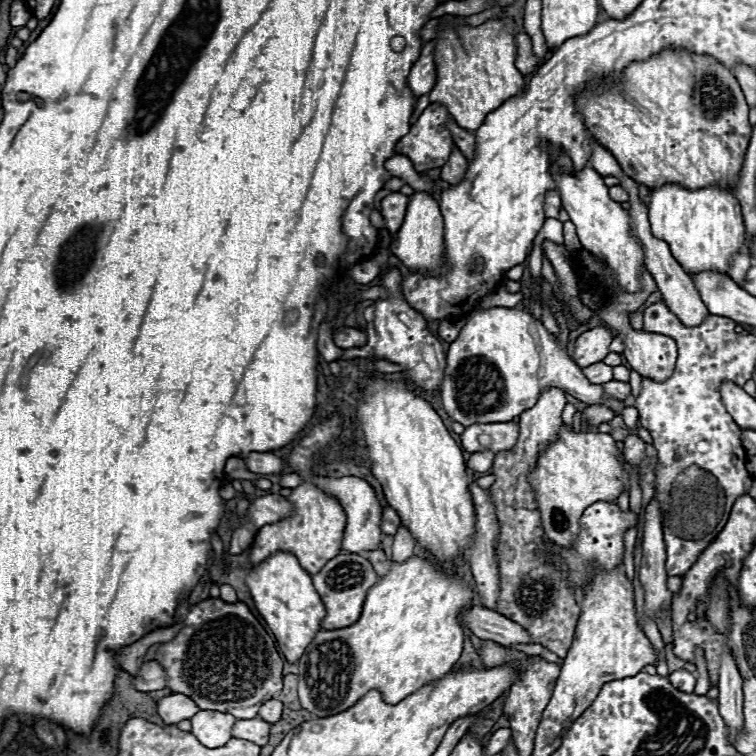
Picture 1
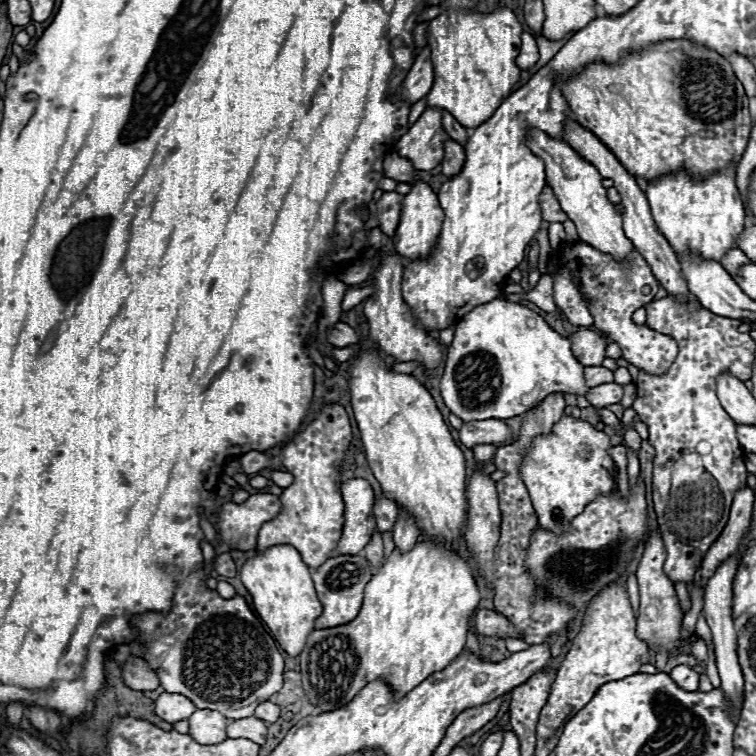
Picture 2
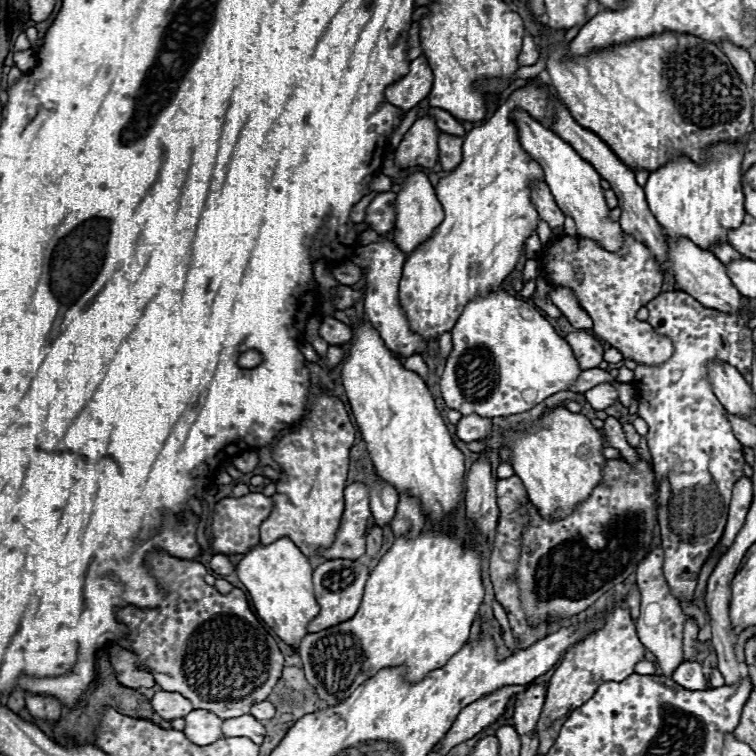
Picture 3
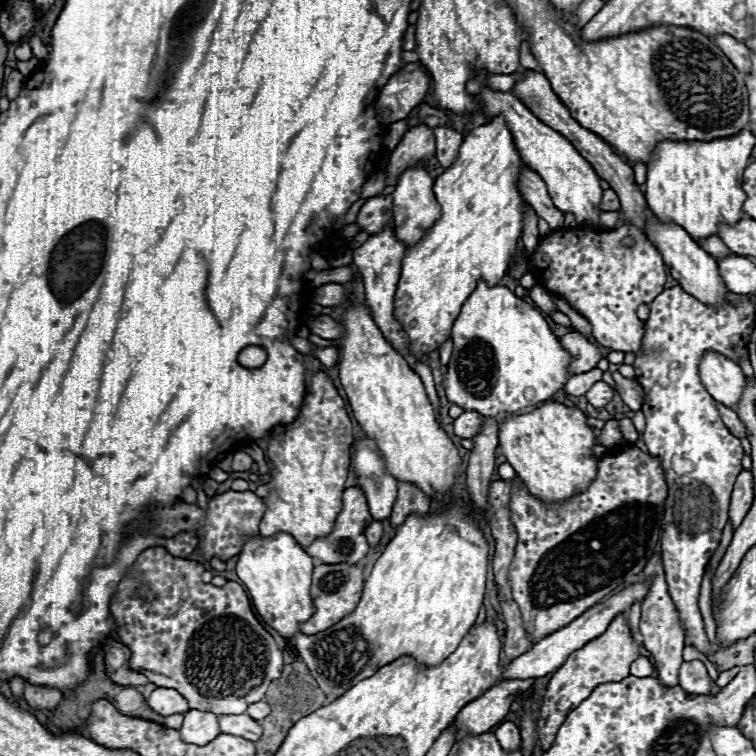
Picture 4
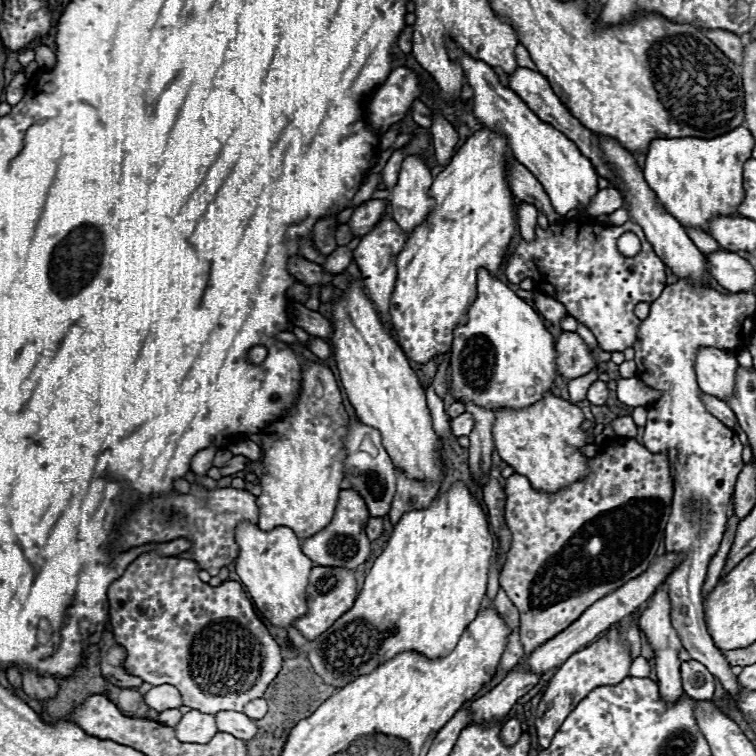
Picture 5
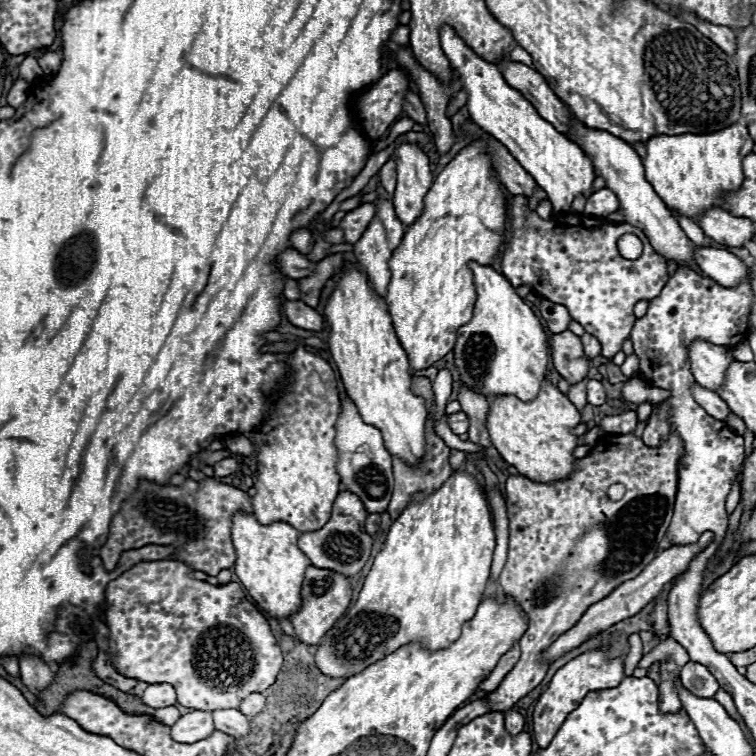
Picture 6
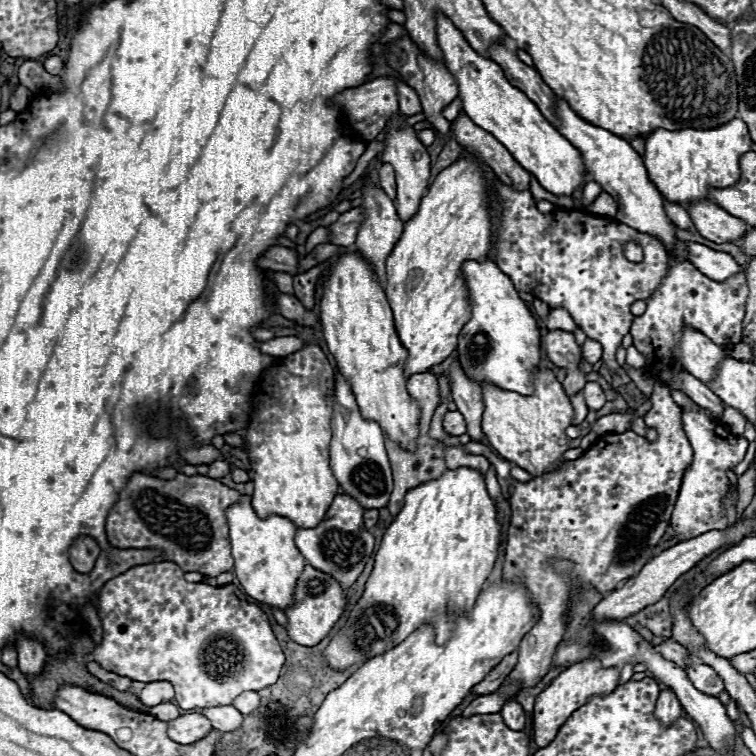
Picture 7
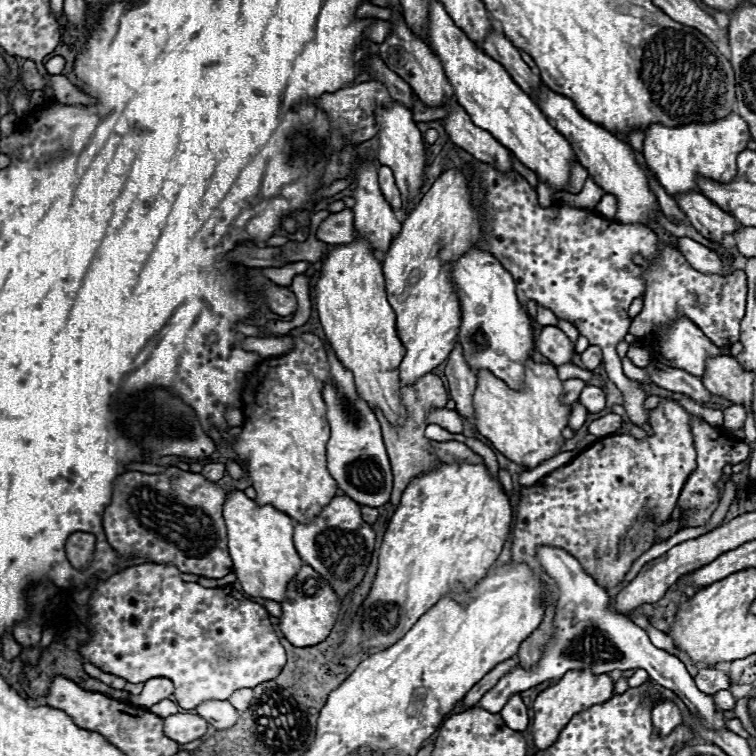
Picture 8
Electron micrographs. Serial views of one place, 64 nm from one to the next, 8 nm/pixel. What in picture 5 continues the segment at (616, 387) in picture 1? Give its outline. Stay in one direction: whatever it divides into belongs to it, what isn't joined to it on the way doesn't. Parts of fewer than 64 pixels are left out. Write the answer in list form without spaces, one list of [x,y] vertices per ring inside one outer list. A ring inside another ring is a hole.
[[[596,380],[596,382],[590,386],[590,390],[588,390],[588,400],[590,400],[590,404],[594,404],[594,406],[606,404],[608,396],[610,396],[610,390],[608,390],[606,382],[602,382],[602,380]]]

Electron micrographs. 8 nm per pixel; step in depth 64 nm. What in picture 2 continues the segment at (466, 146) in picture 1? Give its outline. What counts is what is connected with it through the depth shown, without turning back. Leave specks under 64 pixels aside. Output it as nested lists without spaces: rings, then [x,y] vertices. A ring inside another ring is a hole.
[[[448,112],[442,114],[442,126],[444,126],[444,130],[448,132],[448,136],[450,136],[454,142],[466,146],[466,142],[468,142],[468,130],[466,130],[464,126],[460,126]]]

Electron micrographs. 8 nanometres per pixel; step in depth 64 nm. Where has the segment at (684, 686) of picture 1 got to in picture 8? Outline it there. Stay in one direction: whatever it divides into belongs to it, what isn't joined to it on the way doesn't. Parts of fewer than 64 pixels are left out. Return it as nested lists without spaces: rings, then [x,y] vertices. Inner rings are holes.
[[[716,668],[698,670],[698,674],[694,676],[694,682],[696,682],[698,690],[702,690],[706,694],[716,694],[716,692],[726,690],[730,686],[728,676],[722,670],[716,670]]]

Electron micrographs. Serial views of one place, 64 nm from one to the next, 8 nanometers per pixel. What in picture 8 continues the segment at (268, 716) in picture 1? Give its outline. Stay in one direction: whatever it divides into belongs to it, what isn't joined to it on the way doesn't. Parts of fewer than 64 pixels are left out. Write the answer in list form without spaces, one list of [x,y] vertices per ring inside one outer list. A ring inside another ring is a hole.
[[[244,688],[244,690],[238,690],[230,696],[230,704],[238,710],[238,712],[244,712],[246,708],[250,708],[252,704],[252,698],[254,698],[254,692],[250,688]]]

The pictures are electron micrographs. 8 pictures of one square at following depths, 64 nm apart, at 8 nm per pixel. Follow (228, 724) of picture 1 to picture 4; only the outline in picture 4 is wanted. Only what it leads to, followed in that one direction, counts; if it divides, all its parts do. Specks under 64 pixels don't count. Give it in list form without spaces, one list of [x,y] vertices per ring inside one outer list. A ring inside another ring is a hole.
[[[190,710],[184,714],[184,724],[180,728],[182,740],[196,744],[196,746],[206,746],[212,742],[218,734],[218,716],[212,712],[200,712],[200,710]]]

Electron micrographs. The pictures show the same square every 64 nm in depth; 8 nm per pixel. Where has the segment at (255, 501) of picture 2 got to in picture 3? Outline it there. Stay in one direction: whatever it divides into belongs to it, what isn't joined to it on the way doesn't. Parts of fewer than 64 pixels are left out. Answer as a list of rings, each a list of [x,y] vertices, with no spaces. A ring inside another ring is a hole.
[[[248,494],[242,498],[220,500],[214,508],[214,522],[216,524],[210,524],[210,528],[212,528],[212,540],[210,540],[212,552],[230,556],[230,554],[244,554],[250,548],[254,548],[260,542],[260,538],[258,538],[260,524],[264,522],[264,518],[270,516],[272,508],[274,508],[274,500],[270,496],[264,496],[264,494]]]

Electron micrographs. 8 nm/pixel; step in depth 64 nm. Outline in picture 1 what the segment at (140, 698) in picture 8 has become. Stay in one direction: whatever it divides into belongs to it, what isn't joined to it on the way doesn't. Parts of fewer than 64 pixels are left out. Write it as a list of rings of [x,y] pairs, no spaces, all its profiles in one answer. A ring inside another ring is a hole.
[[[182,694],[164,696],[158,702],[158,714],[166,724],[178,724],[182,720],[190,720],[198,710],[200,708],[194,704],[194,700]]]

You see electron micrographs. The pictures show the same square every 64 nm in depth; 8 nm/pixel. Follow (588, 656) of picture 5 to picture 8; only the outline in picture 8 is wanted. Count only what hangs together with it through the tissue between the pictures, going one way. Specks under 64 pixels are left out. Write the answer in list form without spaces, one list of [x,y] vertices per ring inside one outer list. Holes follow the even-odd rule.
[[[590,670],[566,672],[566,676],[562,676],[556,684],[552,684],[544,692],[540,692],[538,698],[534,700],[534,724],[532,724],[534,744],[540,750],[548,748],[550,744],[554,744],[554,740],[558,738],[558,732],[572,720],[574,714],[588,710],[594,704],[606,702],[612,694],[614,694],[614,680],[612,680],[610,672],[606,672],[606,674],[592,674]]]

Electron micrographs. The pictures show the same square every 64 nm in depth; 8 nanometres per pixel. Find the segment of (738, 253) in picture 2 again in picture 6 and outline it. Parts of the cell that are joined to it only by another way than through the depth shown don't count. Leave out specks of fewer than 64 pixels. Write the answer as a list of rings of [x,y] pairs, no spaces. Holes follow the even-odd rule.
[[[674,212],[674,216],[678,218],[678,222],[680,222],[680,226],[682,226],[682,230],[686,232],[686,236],[696,244],[696,246],[700,246],[700,248],[708,248],[708,246],[716,246],[704,232],[702,232],[702,228],[698,228],[698,224],[694,222],[694,220],[690,220],[690,218],[684,218],[684,216],[678,216],[676,212]]]

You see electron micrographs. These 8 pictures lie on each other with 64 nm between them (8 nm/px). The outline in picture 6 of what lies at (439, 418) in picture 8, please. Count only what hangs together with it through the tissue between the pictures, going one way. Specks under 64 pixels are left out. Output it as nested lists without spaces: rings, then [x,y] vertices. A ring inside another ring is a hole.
[[[456,412],[448,416],[448,426],[452,428],[454,434],[464,434],[468,432],[468,416],[464,412]]]

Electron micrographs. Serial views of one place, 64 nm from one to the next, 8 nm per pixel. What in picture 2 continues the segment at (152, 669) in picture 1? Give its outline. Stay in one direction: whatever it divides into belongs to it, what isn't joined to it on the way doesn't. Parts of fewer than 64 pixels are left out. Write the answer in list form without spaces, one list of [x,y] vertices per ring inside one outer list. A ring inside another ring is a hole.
[[[130,658],[124,666],[124,682],[132,690],[156,690],[160,686],[158,674],[142,660],[142,658]]]

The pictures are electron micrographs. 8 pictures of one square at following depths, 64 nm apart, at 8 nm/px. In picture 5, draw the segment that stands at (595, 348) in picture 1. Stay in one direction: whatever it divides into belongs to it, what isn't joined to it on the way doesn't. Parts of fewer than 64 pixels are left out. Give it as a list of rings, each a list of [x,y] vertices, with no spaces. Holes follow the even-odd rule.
[[[562,332],[556,340],[558,350],[558,370],[566,380],[588,374],[594,366],[594,352],[576,332]]]

